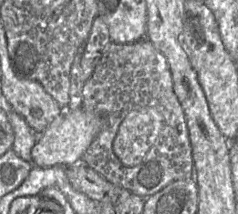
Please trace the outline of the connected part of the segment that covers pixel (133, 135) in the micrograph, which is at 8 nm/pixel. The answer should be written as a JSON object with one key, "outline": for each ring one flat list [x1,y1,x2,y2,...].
{"outline":[[150,41,129,44,111,42,92,76,83,87,83,109,101,119,101,130,85,151,81,162,117,187,148,198,172,182,193,176,193,158,188,127,181,104,173,90,169,65]]}

